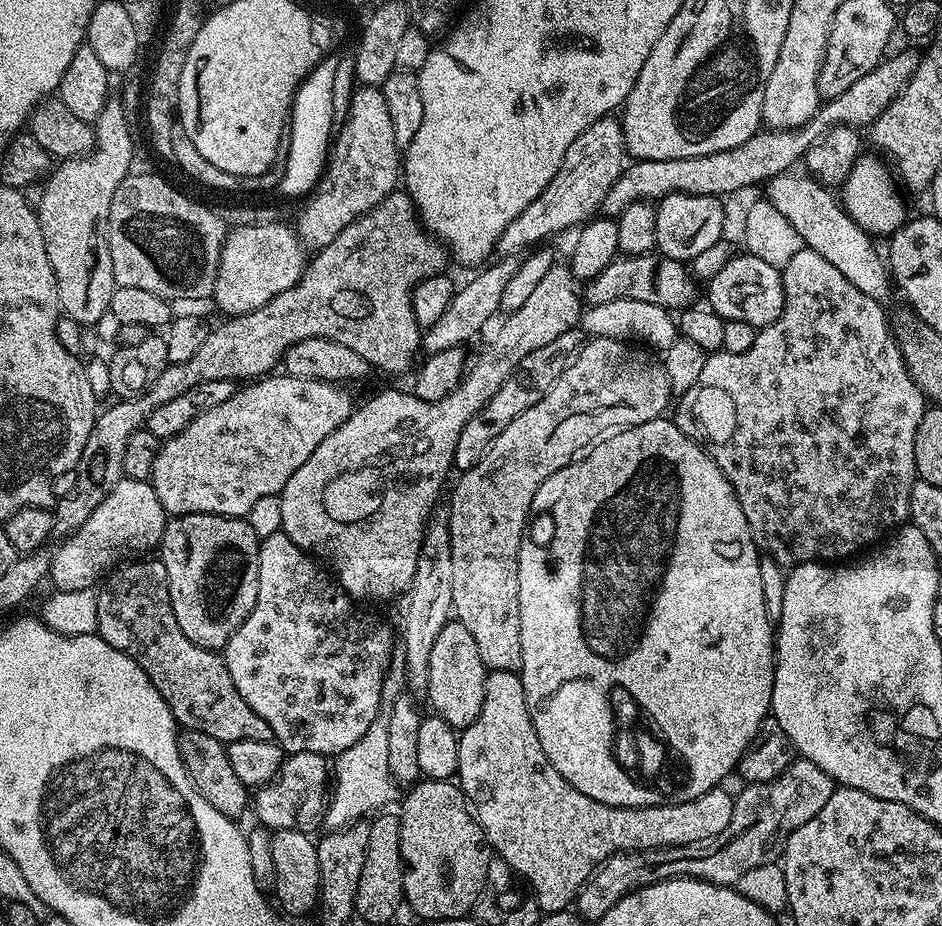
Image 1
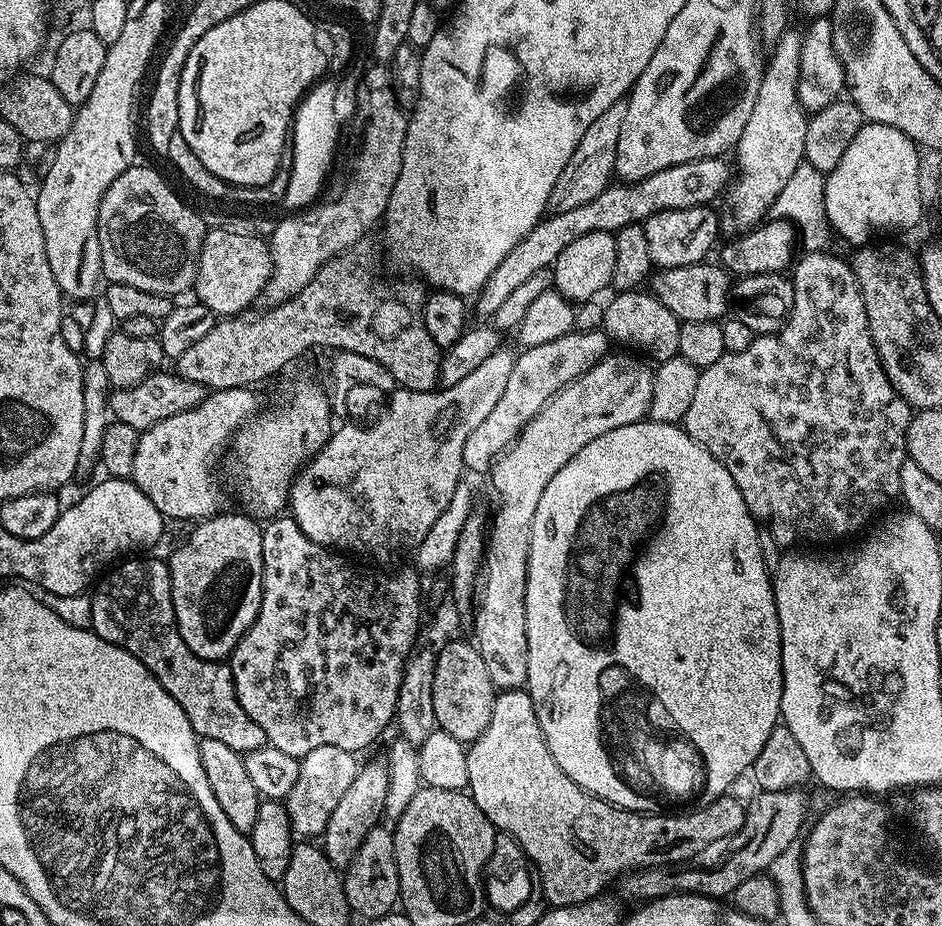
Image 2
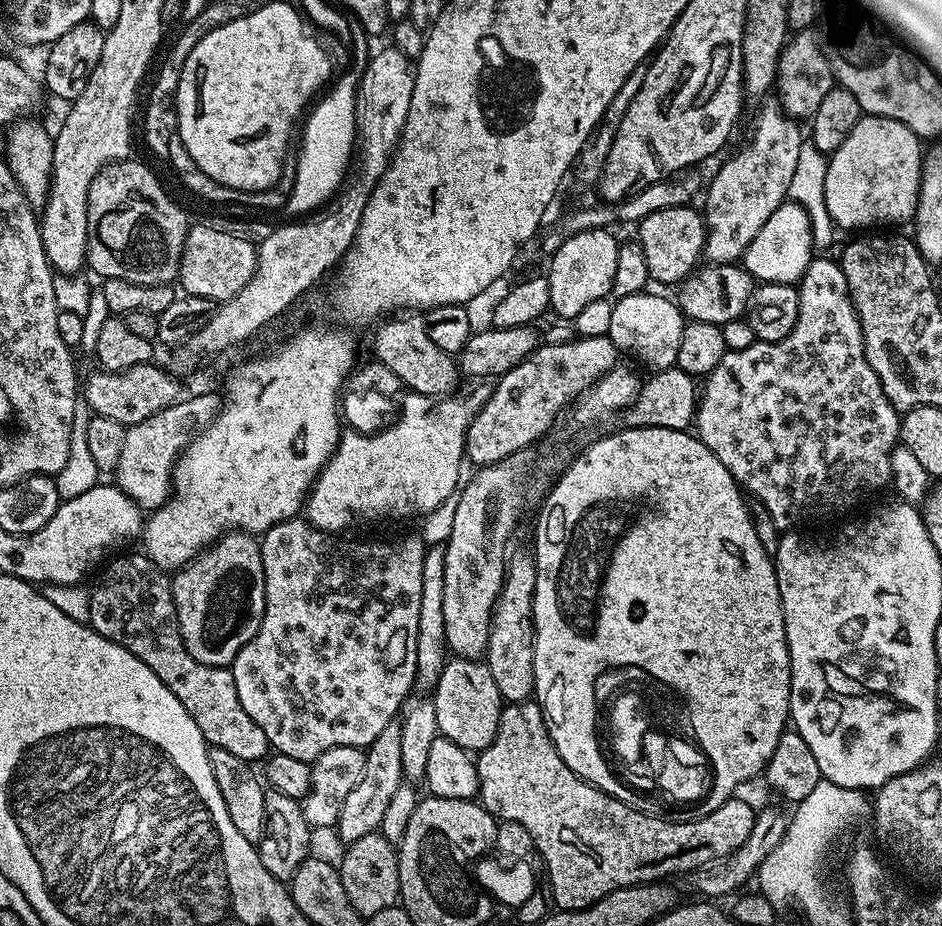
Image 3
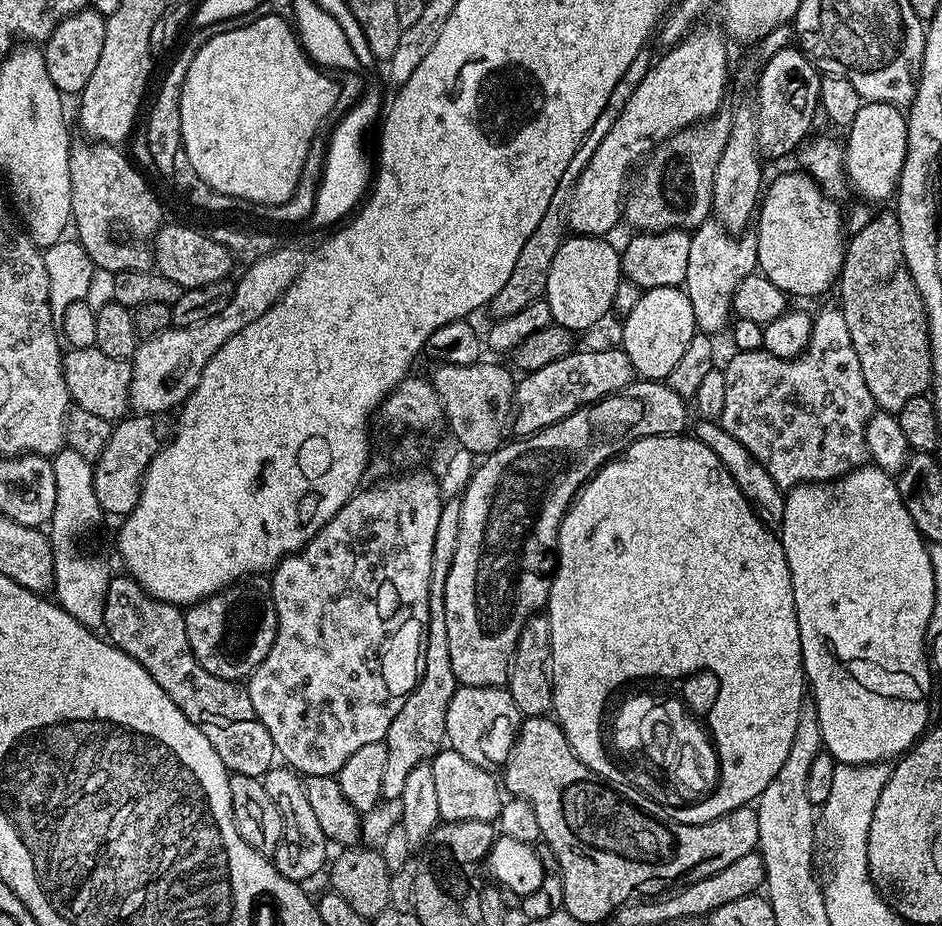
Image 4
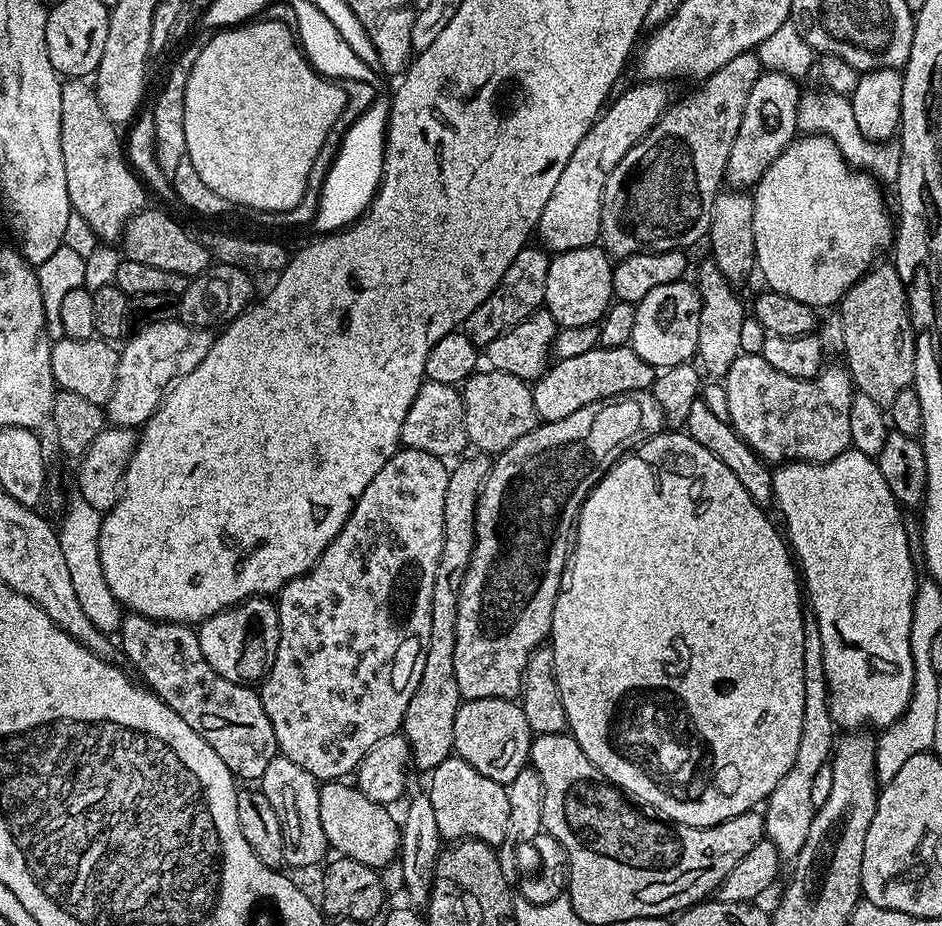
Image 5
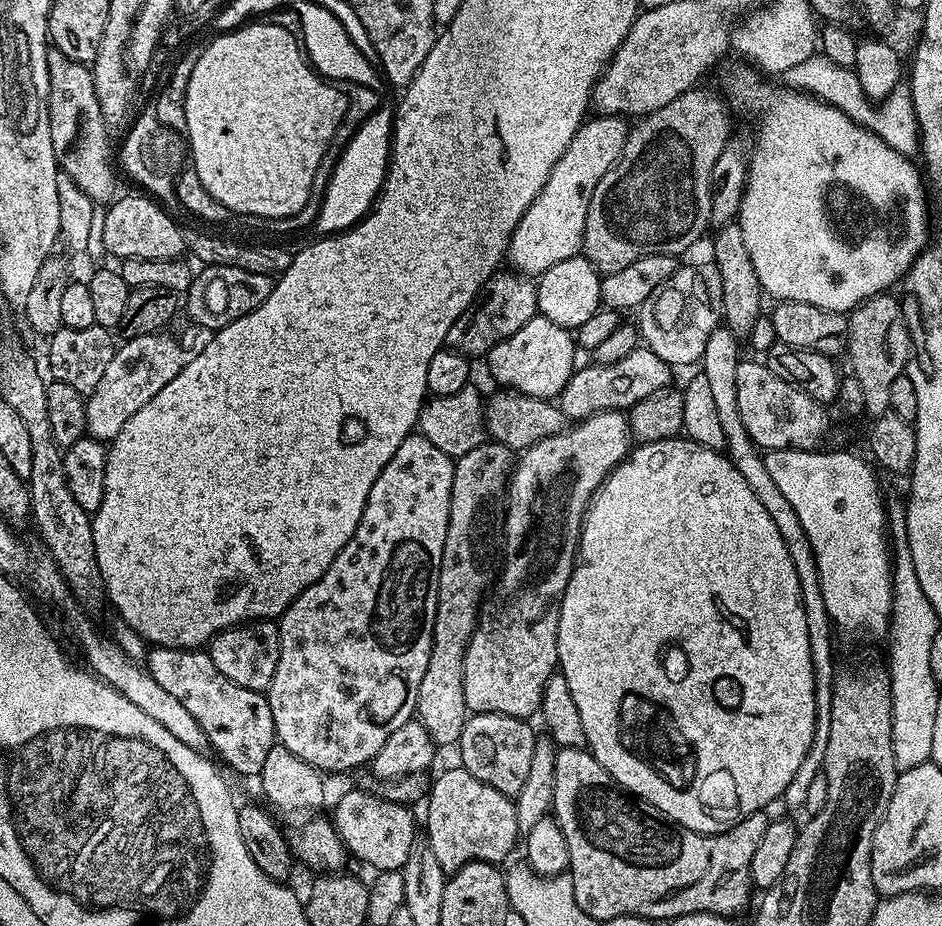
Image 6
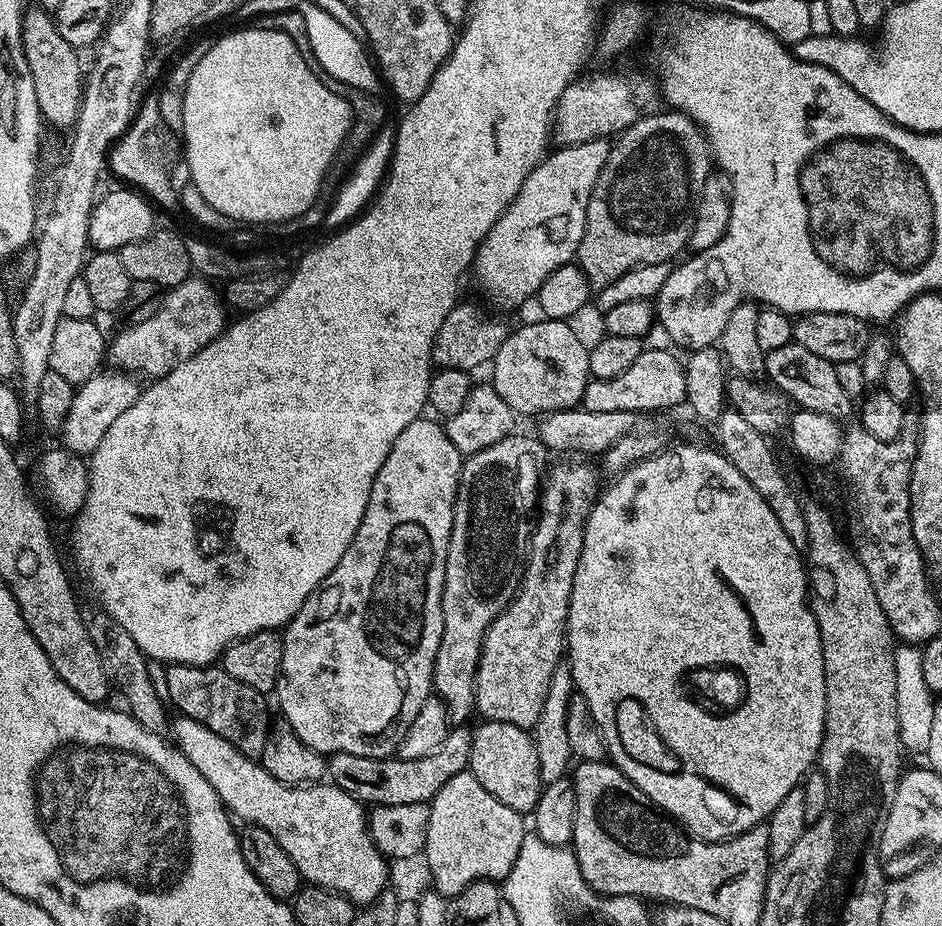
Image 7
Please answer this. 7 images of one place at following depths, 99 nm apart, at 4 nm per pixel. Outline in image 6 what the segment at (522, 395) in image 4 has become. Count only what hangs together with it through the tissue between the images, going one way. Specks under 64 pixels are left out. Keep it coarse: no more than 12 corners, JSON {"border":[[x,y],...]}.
{"border":[[641,346],[577,367],[559,394],[572,422],[630,410],[673,383]]}

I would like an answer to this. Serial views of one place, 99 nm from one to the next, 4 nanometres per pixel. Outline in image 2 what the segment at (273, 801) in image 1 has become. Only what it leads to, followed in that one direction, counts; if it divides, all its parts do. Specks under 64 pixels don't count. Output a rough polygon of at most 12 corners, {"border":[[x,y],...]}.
{"border":[[318,746],[301,757],[284,801],[290,827],[323,835],[357,778],[355,753]]}

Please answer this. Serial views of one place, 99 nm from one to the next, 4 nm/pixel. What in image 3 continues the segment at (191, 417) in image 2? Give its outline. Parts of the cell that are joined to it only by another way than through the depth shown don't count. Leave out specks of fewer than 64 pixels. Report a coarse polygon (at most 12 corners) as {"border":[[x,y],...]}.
{"border":[[184,412],[127,425],[114,484],[145,513],[168,500]]}

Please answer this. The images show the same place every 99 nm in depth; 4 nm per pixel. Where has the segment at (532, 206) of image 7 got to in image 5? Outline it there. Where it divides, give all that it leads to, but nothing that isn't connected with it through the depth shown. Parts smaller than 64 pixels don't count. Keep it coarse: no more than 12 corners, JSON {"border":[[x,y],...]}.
{"border":[[625,87],[578,142],[542,210],[549,253],[593,247],[614,166],[669,107]]}

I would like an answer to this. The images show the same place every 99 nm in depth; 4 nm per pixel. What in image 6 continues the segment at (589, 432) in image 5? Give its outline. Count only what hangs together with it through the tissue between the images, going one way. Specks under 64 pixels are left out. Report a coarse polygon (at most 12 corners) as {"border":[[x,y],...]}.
{"border":[[599,412],[523,449],[466,646],[469,713],[540,711],[592,497],[633,443]]}

